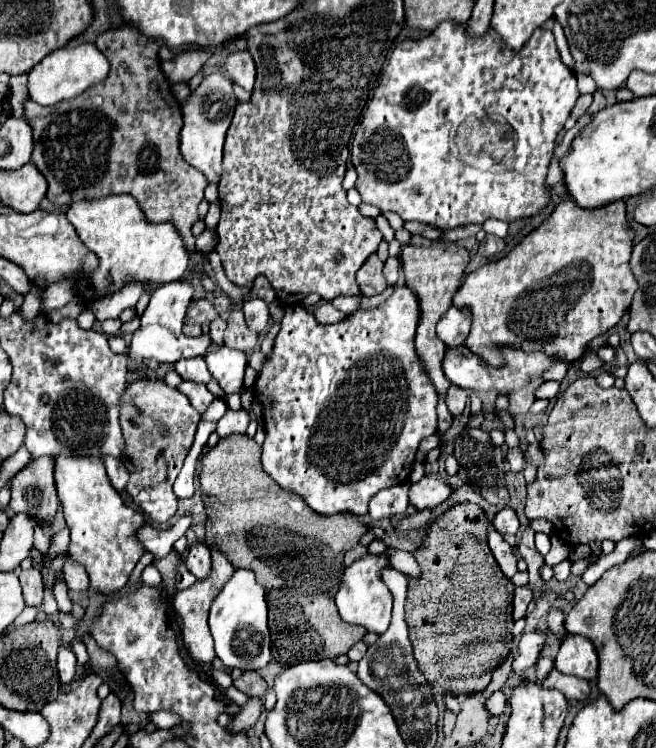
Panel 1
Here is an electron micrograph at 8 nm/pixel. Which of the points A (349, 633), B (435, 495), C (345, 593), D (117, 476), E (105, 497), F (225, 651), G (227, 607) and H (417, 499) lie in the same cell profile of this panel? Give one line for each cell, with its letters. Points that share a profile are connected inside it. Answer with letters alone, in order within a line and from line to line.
A
B H
C
D
E
F G

